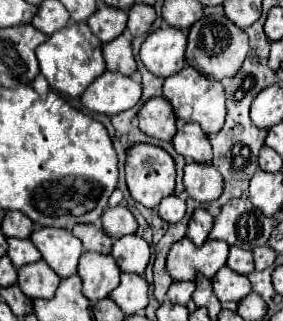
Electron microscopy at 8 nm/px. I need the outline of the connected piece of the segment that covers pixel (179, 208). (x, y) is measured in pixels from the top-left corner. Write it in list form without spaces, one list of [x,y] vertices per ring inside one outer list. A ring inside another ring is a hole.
[[[170,195],[166,197],[160,207],[158,207],[158,213],[164,221],[168,223],[178,223],[182,221],[182,217],[186,215],[186,201],[182,197],[176,197],[176,195]]]

